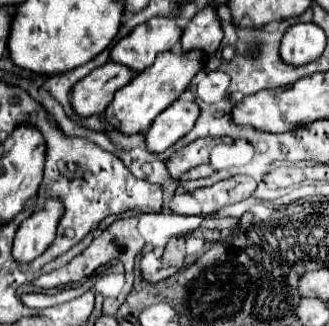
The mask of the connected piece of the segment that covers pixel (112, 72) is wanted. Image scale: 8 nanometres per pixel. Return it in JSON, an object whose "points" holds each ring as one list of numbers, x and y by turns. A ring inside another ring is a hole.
{"points":[[108,61,106,65,94,69,90,75,86,75,82,81,78,81,72,89,72,107,78,115,98,115,104,113,104,109,114,99,114,93,128,85,136,73,132,69,126,69,126,65]]}

